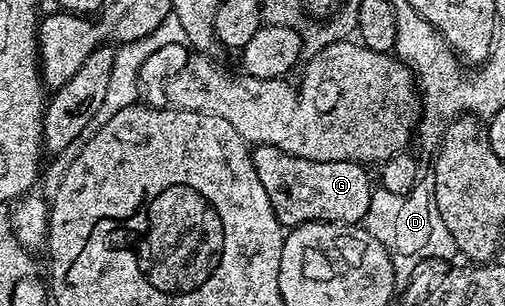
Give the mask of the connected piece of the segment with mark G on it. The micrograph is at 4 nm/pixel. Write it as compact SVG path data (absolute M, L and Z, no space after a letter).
M257 145L252 149L254 171L258 171L258 179L270 199L270 207L274 207L274 215L285 227L305 225L311 221L334 221L338 225L355 225L363 222L366 211L370 207L374 181L368 178L363 164L358 161L311 161L298 155L283 153L278 147Z

